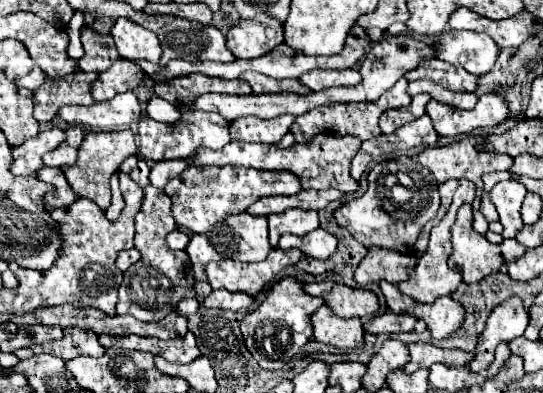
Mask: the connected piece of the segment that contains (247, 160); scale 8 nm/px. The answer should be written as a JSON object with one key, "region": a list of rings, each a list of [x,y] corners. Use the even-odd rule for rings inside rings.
{"region":[[[318,133],[308,143],[294,143],[288,149],[280,149],[276,145],[258,145],[258,143],[244,143],[244,141],[230,141],[224,149],[196,149],[192,155],[192,167],[224,167],[224,165],[240,165],[240,167],[254,167],[254,169],[272,169],[280,171],[286,169],[300,177],[302,189],[340,189],[342,193],[354,193],[358,183],[350,177],[350,161],[360,151],[362,141],[352,135],[326,135]]]}

